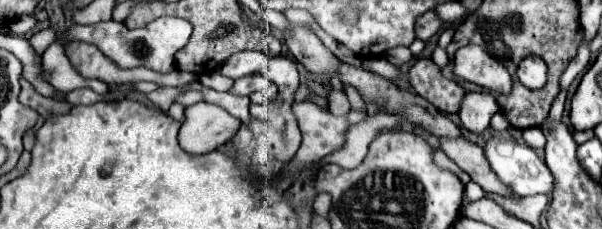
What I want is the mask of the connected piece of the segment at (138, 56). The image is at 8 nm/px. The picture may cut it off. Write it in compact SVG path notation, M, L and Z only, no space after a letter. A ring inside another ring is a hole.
M158 18L154 22L150 22L144 28L136 28L130 30L126 28L122 22L100 22L98 26L74 26L66 36L70 38L80 38L86 40L90 44L97 46L102 50L108 58L112 58L120 68L134 68L134 66L144 66L162 74L168 74L174 70L174 54L186 46L188 38L192 34L192 26L190 22L182 20L182 18Z

